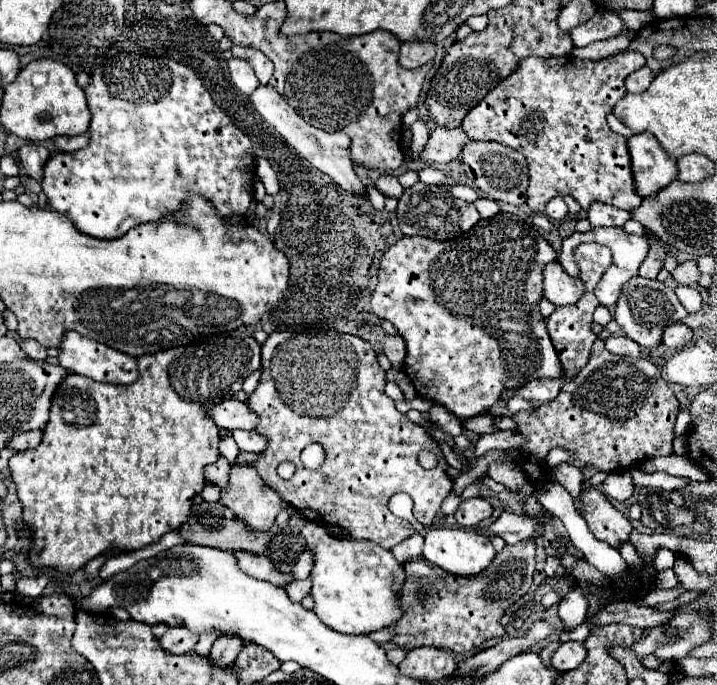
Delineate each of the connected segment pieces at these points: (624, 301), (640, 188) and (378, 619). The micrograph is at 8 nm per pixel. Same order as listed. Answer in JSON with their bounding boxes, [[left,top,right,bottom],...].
[[614,276,688,348],[628,134,676,198],[300,522,404,634]]

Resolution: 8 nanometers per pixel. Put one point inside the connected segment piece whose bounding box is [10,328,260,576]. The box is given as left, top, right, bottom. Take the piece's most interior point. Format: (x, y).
(119, 466)

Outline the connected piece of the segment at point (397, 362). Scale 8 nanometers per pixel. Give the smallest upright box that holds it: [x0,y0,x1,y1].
[382,336,406,372]

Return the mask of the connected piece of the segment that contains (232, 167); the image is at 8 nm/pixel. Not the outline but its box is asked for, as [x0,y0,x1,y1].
[42,52,256,240]

